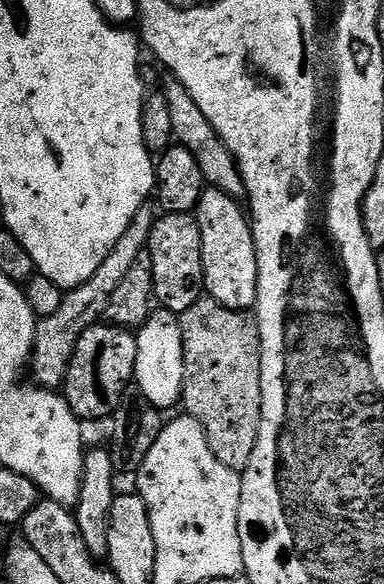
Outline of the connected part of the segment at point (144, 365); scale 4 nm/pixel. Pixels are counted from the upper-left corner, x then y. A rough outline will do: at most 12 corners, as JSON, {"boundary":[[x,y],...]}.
{"boundary":[[177,313],[139,329],[134,384],[161,410],[184,394]]}

